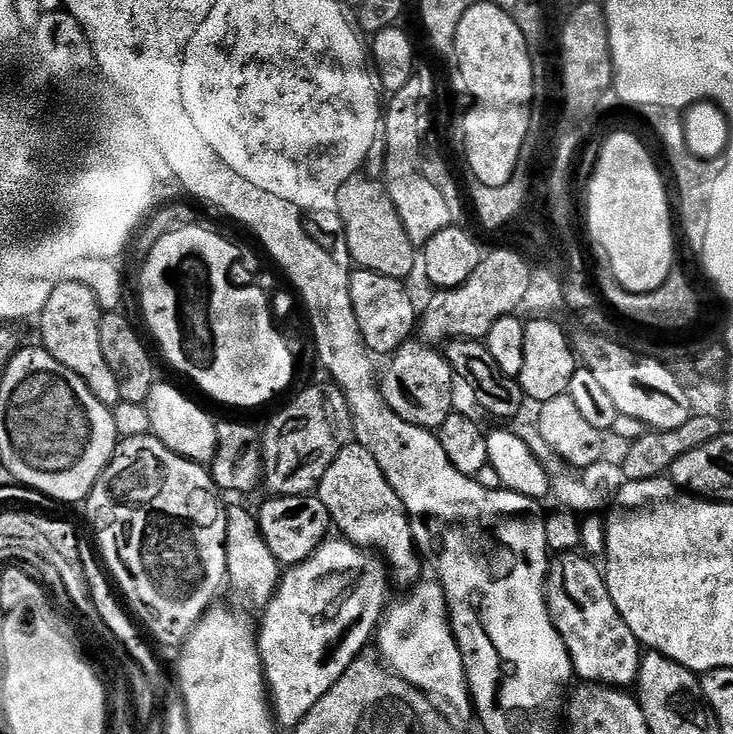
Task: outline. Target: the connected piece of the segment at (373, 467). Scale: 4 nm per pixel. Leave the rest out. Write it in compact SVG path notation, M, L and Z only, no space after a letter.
M355 442L341 447L338 458L334 458L330 470L326 470L322 478L318 495L326 506L331 523L335 527L336 524L340 527L339 535L343 539L359 544L361 548L375 550L382 554L387 567L394 573L395 579L397 576L402 583L408 584L407 586L415 585L421 579L420 560L422 561L422 556L417 549L416 539L412 537L412 521L408 511L404 509L402 498L398 498L394 486L390 486L386 474L382 474L382 466L374 458L374 454L370 454L370 450L366 450Z

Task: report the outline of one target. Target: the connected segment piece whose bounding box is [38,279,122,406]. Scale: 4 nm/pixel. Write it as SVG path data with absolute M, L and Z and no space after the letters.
M64 280L53 287L46 306L40 311L40 340L42 347L59 364L66 366L75 376L81 376L93 396L109 406L121 403L120 382L116 373L110 370L102 354L102 334L100 318L102 309L100 299L96 297L95 287L91 283L83 284L80 280Z

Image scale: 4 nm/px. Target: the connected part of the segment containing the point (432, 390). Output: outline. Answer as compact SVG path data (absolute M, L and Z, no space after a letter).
M410 338L397 348L391 360L385 376L383 373L380 380L380 389L387 405L410 425L438 430L454 410L456 375L452 365L441 351L436 352L416 341L416 338Z

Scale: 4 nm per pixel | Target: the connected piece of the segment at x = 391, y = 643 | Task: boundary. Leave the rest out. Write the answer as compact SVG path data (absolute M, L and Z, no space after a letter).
M438 582L424 583L417 583L411 589L412 596L398 601L393 608L391 605L385 611L374 640L380 643L379 655L383 663L396 675L428 697L435 698L441 705L449 704L454 711L464 712L467 708L471 709L473 703L464 659L452 633L444 587Z

